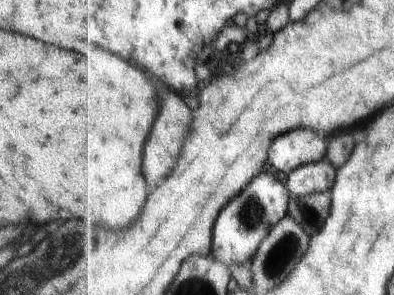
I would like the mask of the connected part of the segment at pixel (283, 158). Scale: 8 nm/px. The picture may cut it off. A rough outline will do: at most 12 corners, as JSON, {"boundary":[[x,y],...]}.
{"boundary":[[296,130],[275,141],[270,168],[283,177],[328,156],[327,137]]}

